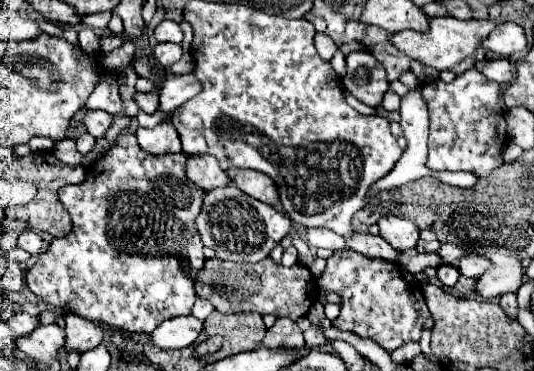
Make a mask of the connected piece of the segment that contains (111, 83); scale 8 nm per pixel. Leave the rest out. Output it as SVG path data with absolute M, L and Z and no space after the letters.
M112 72L104 74L104 80L100 80L100 84L94 88L94 94L88 98L86 108L102 108L102 110L108 110L118 116L124 114L124 104L118 94L116 74L112 74Z

